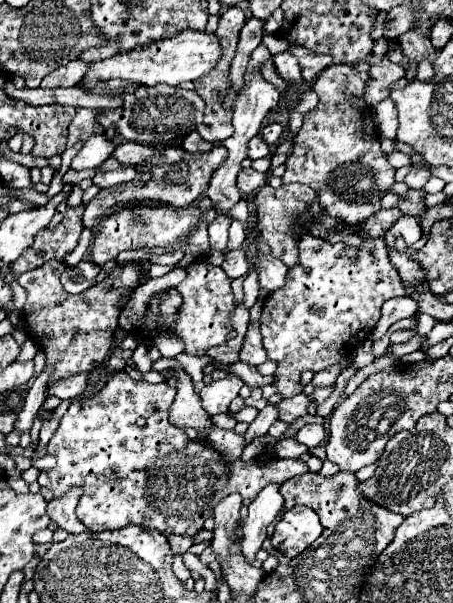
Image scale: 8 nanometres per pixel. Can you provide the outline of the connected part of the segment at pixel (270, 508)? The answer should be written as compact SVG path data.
M267 485L249 505L249 515L247 519L241 521L241 527L235 539L247 563L255 561L255 555L261 549L263 539L267 537L265 529L277 517L281 507L283 507L283 499L277 485Z

